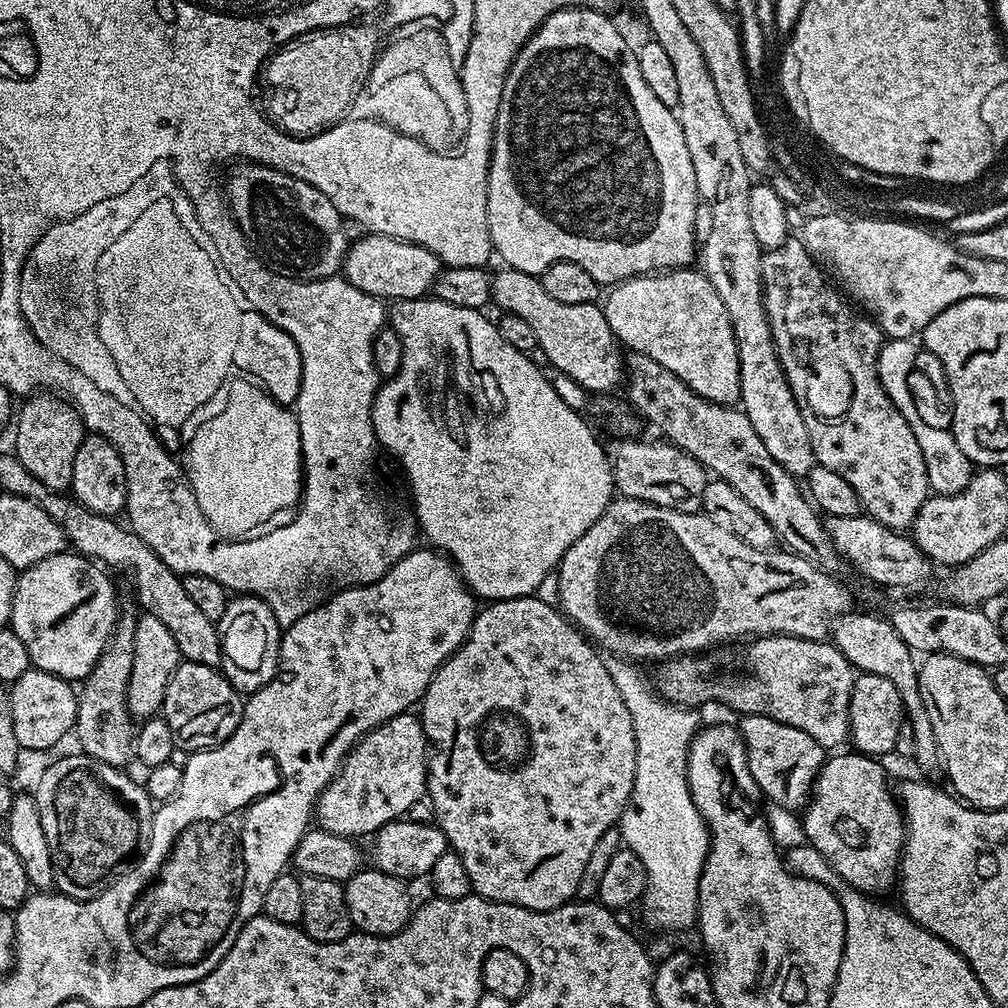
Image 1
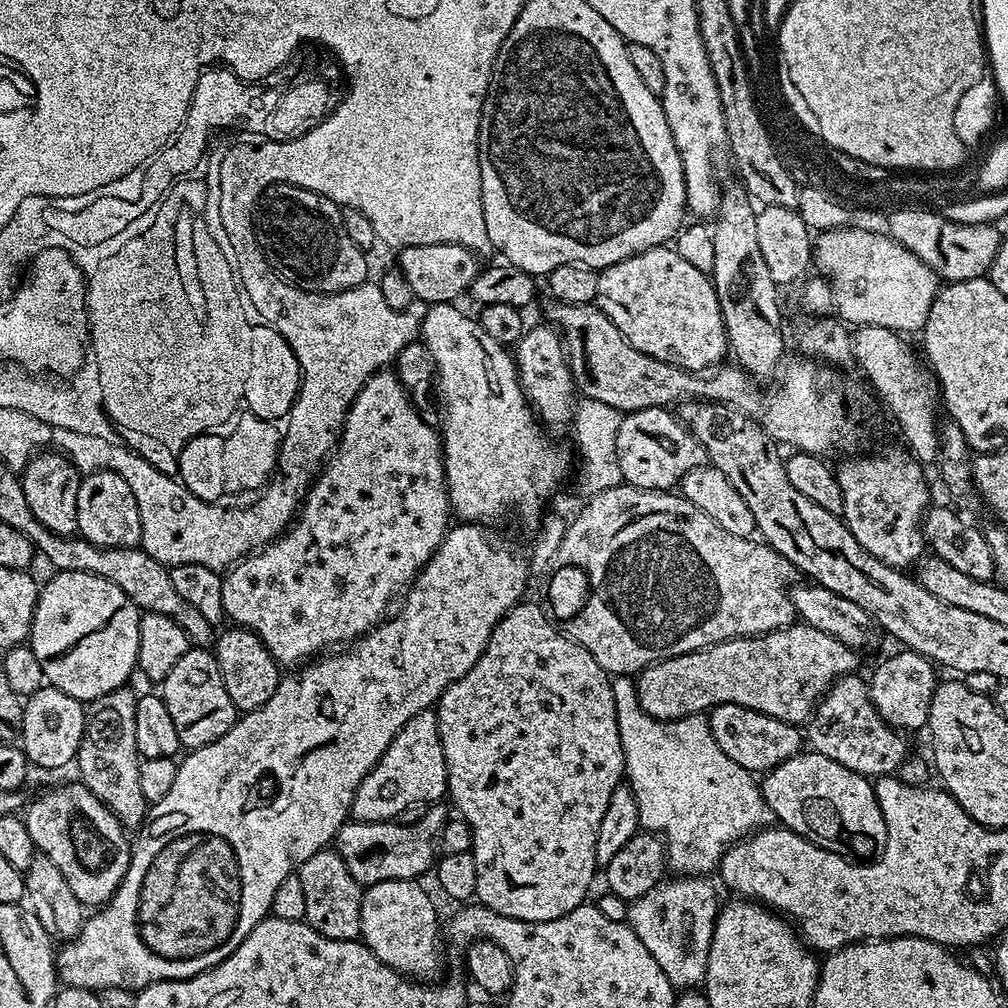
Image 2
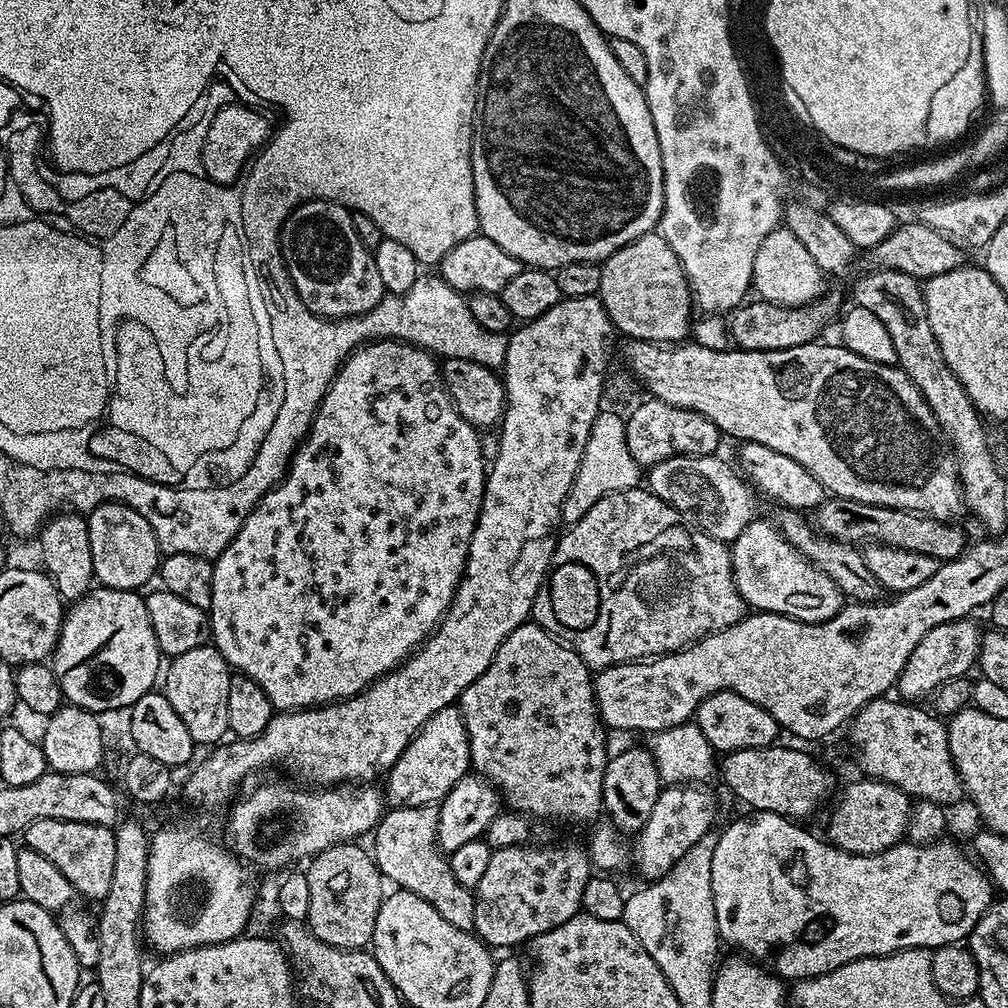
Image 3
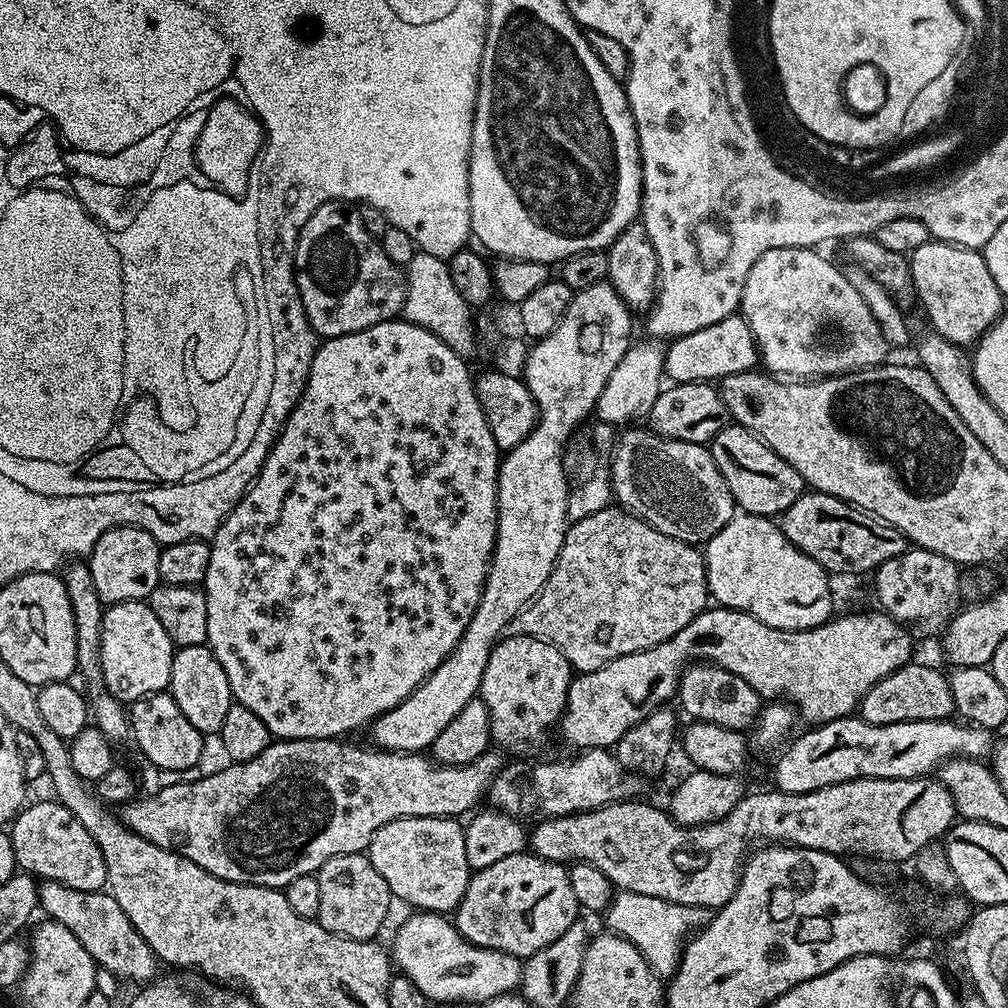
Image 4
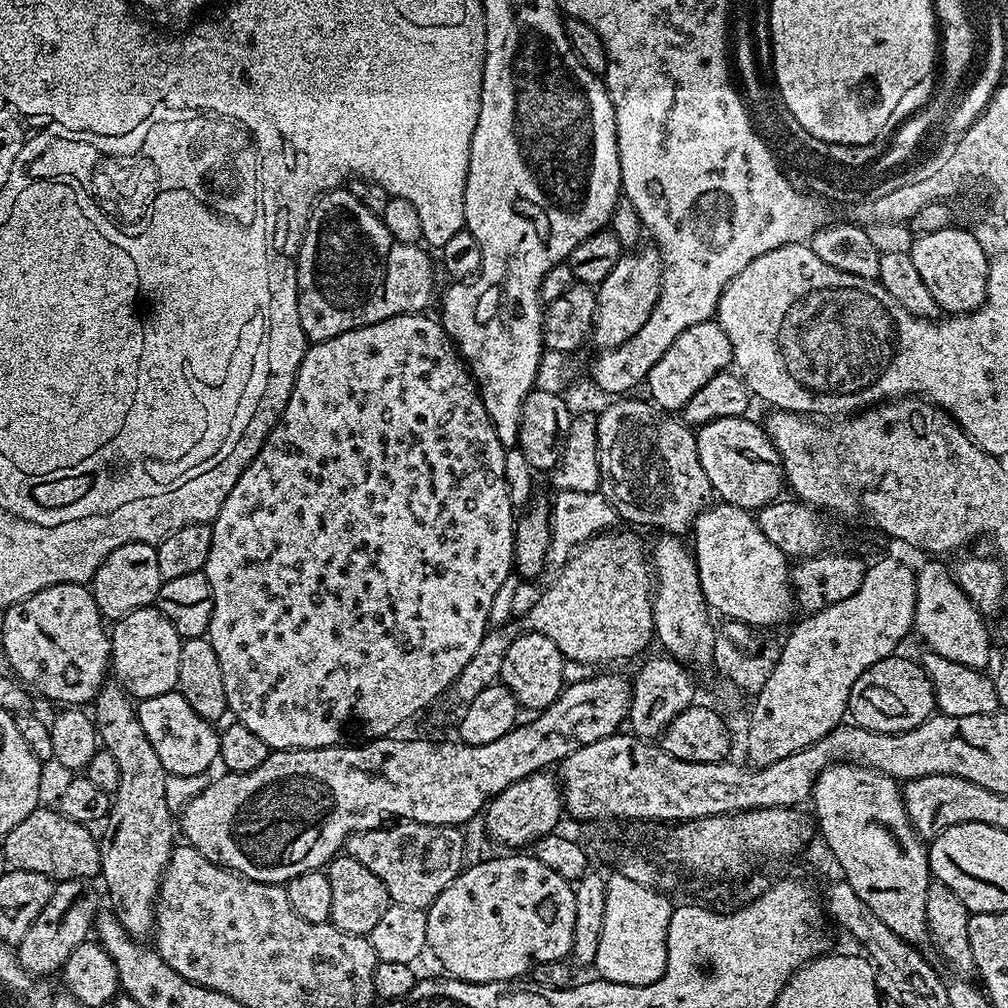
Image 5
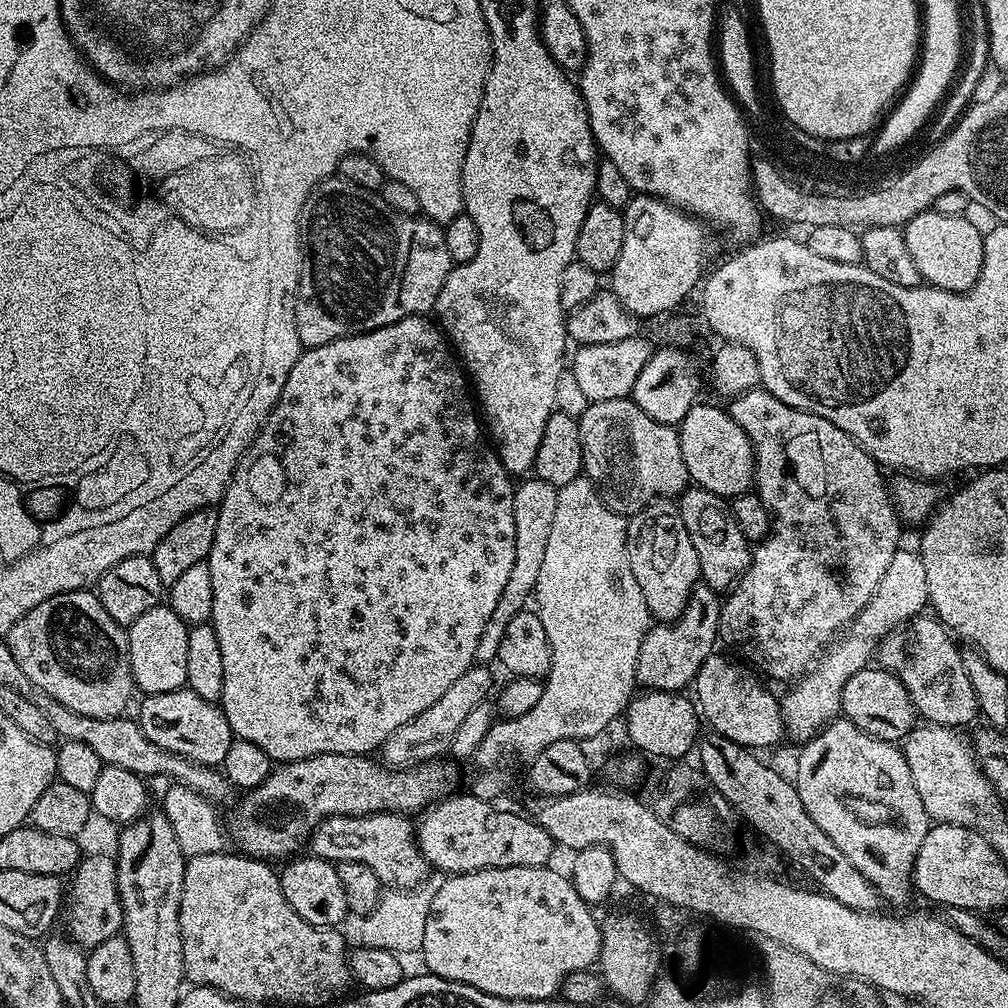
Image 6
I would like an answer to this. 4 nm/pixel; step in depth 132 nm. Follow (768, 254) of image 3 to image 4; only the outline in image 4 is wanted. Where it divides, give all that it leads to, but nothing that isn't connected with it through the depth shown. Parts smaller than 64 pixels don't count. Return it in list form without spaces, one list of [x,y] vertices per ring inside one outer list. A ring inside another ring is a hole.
[[[775,248],[774,250],[766,250],[766,254],[762,254],[762,258],[758,258],[758,262],[754,262],[754,266],[748,272],[748,277],[744,279],[744,289],[742,290],[742,298],[738,309],[739,315],[743,316],[744,321],[750,326],[752,336],[756,339],[758,356],[762,361],[763,367],[769,373],[775,374],[780,378],[840,376],[843,372],[860,372],[864,368],[874,368],[877,364],[885,363],[889,359],[888,351],[890,351],[890,345],[888,340],[882,334],[878,322],[874,322],[874,314],[870,310],[870,306],[866,306],[862,294],[858,294],[858,290],[854,290],[851,279],[845,276],[839,267],[835,268],[826,257],[819,256],[818,253],[819,251],[810,248]]]

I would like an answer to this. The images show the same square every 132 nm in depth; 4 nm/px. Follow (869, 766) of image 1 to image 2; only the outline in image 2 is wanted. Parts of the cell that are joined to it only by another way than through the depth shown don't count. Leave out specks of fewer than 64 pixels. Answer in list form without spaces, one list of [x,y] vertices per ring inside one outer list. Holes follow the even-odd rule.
[[[811,750],[797,752],[795,756],[766,773],[762,780],[762,791],[772,808],[773,817],[783,827],[797,832],[828,852],[837,852],[838,855],[849,858],[872,858],[883,852],[886,846],[886,818],[880,809],[880,798],[873,781],[854,770],[846,770],[842,762],[834,762],[834,758],[826,758],[826,754]]]

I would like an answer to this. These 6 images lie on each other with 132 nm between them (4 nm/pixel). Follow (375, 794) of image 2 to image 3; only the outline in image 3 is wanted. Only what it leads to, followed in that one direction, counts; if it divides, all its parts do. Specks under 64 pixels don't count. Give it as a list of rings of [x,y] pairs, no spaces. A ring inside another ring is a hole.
[[[453,706],[438,710],[416,731],[416,736],[402,750],[398,762],[386,774],[386,800],[391,807],[426,806],[439,804],[456,783],[469,775],[472,768],[470,758],[470,738],[466,734],[466,722],[459,707]]]

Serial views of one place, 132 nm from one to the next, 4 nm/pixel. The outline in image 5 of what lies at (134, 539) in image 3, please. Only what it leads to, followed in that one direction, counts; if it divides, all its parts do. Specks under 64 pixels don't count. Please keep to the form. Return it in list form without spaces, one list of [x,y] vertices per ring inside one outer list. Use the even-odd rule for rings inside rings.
[[[131,540],[126,542],[126,546],[118,546],[118,550],[110,553],[102,566],[98,566],[92,575],[90,587],[101,616],[115,622],[134,610],[155,605],[161,583],[156,545]]]

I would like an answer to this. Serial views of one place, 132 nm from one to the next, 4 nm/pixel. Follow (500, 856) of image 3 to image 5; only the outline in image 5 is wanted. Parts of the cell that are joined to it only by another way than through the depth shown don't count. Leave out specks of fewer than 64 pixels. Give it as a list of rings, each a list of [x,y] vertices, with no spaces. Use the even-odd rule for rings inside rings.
[[[528,858],[528,860],[484,860],[481,864],[474,865],[473,868],[472,865],[465,867],[460,876],[454,878],[454,882],[450,882],[450,886],[446,886],[446,890],[442,890],[442,894],[438,894],[438,898],[428,907],[426,913],[427,951],[429,953],[432,951],[436,955],[437,962],[448,971],[445,973],[453,980],[465,980],[471,984],[489,984],[499,980],[519,981],[521,978],[527,977],[532,968],[538,966],[539,963],[563,960],[572,950],[574,887],[566,878],[554,874],[554,870],[550,870],[550,866],[542,866],[542,862],[538,862],[534,858]]]

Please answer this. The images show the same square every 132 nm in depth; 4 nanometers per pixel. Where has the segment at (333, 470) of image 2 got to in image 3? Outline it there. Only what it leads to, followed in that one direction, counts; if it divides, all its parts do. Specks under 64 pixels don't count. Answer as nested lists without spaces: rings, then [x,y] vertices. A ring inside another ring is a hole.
[[[373,340],[351,352],[336,371],[332,385],[326,390],[320,408],[312,419],[312,429],[292,454],[284,479],[272,488],[242,522],[238,534],[215,557],[214,594],[210,609],[210,640],[228,663],[229,669],[248,676],[262,686],[273,709],[299,712],[301,708],[318,708],[337,700],[349,700],[376,680],[403,664],[443,620],[456,597],[456,587],[464,577],[470,538],[482,510],[486,456],[480,445],[481,433],[466,418],[456,413],[452,398],[442,379],[437,357],[425,348],[405,344],[403,340]]]

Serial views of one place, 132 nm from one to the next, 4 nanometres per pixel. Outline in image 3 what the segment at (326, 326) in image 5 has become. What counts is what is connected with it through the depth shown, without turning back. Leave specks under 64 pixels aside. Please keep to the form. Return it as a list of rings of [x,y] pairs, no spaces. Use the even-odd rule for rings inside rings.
[[[307,200],[288,215],[280,229],[280,254],[296,293],[310,311],[325,320],[364,315],[386,296],[372,252],[356,233],[352,219],[353,213],[343,204]]]

